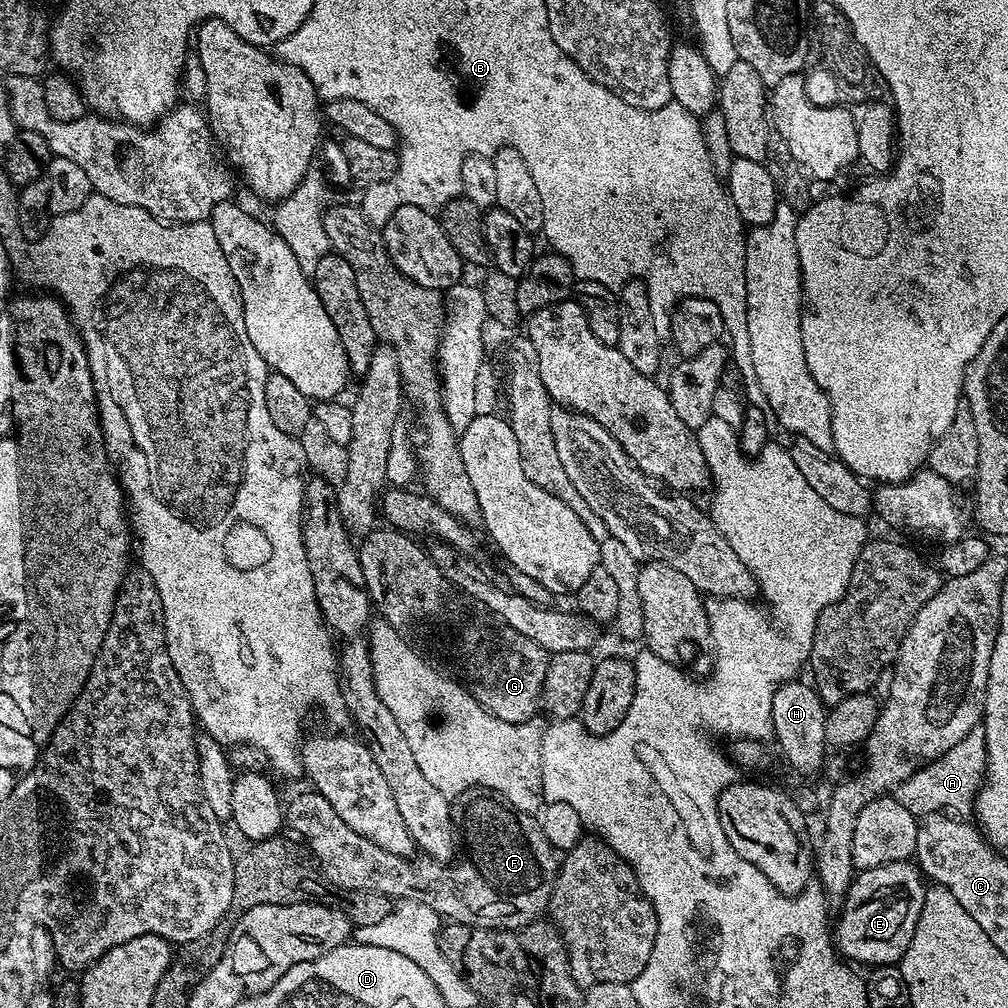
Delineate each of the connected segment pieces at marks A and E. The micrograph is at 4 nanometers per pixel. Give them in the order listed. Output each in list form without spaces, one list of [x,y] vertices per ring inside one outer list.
[[[981,724],[970,730],[962,742],[952,746],[946,754],[929,761],[910,778],[903,780],[893,789],[892,795],[918,818],[951,810],[961,819],[971,819],[975,815],[976,796],[987,775],[987,760],[985,728]]]
[[[907,860],[857,871],[842,901],[844,909],[834,920],[835,951],[853,965],[895,965],[906,954],[914,926],[918,926],[925,887],[924,873],[915,863]]]

